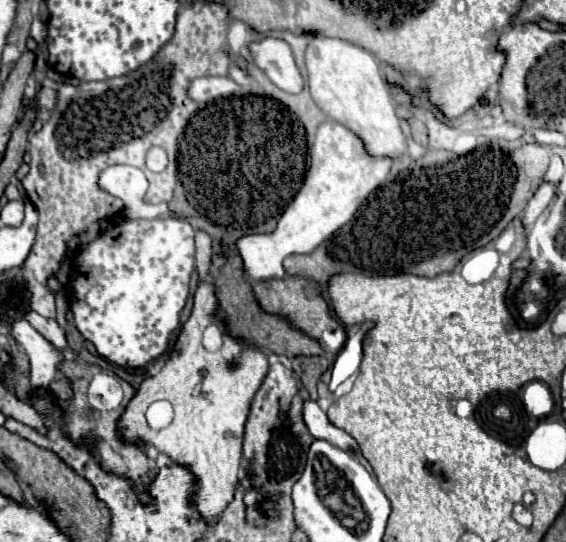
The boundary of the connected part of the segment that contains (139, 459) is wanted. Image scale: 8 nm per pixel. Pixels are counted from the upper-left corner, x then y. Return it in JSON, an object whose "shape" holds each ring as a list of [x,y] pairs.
{"shape":[[[63,361],[59,365],[59,369],[63,371],[65,377],[71,379],[73,383],[73,399],[69,401],[69,407],[67,407],[67,417],[63,417],[65,425],[67,425],[67,431],[69,435],[79,441],[83,437],[91,437],[93,443],[91,447],[103,455],[103,467],[107,471],[115,471],[119,475],[125,475],[129,479],[133,479],[137,483],[137,489],[141,493],[141,501],[147,503],[149,497],[147,497],[147,483],[157,475],[157,469],[155,469],[155,463],[151,459],[147,459],[147,451],[143,447],[135,447],[135,445],[129,445],[129,443],[123,443],[121,437],[117,435],[117,419],[119,415],[123,413],[125,405],[129,403],[129,399],[133,397],[135,389],[123,381],[123,391],[125,391],[125,397],[123,397],[123,407],[115,409],[115,411],[105,411],[105,413],[99,413],[99,411],[91,411],[89,405],[87,405],[87,385],[91,381],[91,377],[99,371],[103,371],[101,367],[97,365],[89,365],[89,363],[77,363],[77,361]]]}

